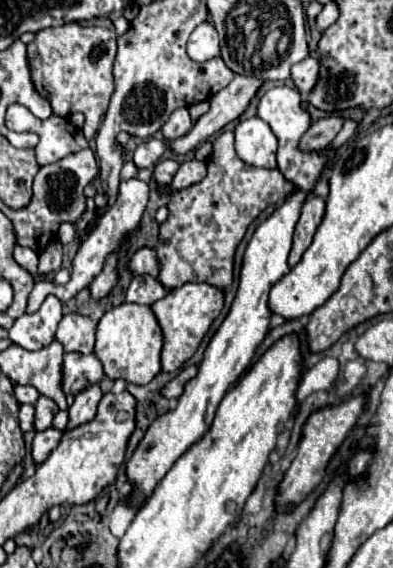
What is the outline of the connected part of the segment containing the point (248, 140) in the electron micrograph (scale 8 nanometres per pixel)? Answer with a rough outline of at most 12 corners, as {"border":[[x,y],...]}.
{"border":[[258,117],[234,129],[238,157],[274,169],[278,139]]}

